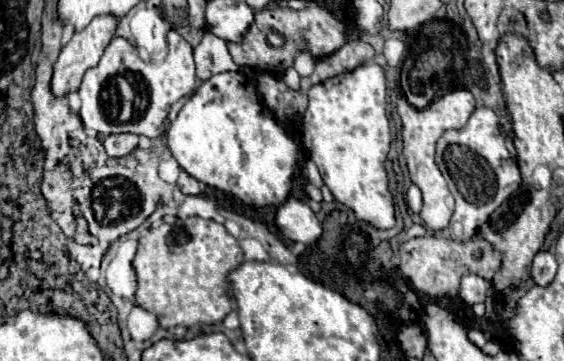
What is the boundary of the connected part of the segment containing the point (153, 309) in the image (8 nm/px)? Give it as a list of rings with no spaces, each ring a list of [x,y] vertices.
[[[177,218],[175,224],[159,226],[139,238],[137,256],[133,260],[133,268],[137,272],[137,294],[135,302],[145,308],[147,312],[155,314],[161,328],[175,328],[175,326],[193,326],[193,324],[221,324],[223,318],[237,308],[235,298],[231,296],[231,286],[227,284],[227,272],[237,268],[243,262],[243,250],[239,242],[225,230],[223,224],[213,220],[195,218]]]

